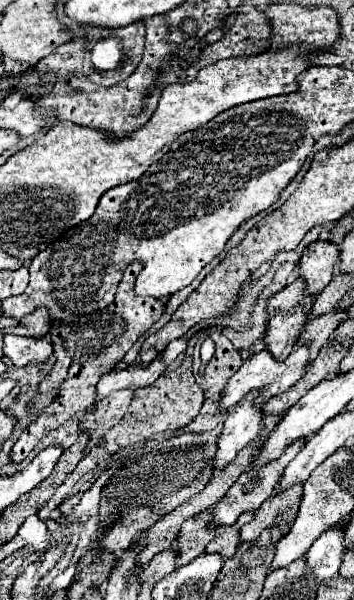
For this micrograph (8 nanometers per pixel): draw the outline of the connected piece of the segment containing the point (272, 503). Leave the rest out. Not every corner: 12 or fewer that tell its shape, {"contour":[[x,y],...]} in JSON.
{"contour":[[302,482],[270,496],[240,540],[270,528],[274,542],[286,536],[302,500]]}

